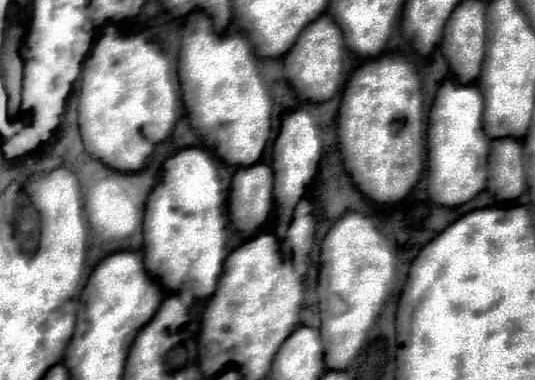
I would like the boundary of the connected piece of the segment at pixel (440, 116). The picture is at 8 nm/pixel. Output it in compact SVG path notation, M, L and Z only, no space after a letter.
M452 79L438 87L434 105L428 119L428 195L440 207L456 207L474 199L486 185L486 161L488 161L488 137L482 131L482 95L474 85L458 85Z

